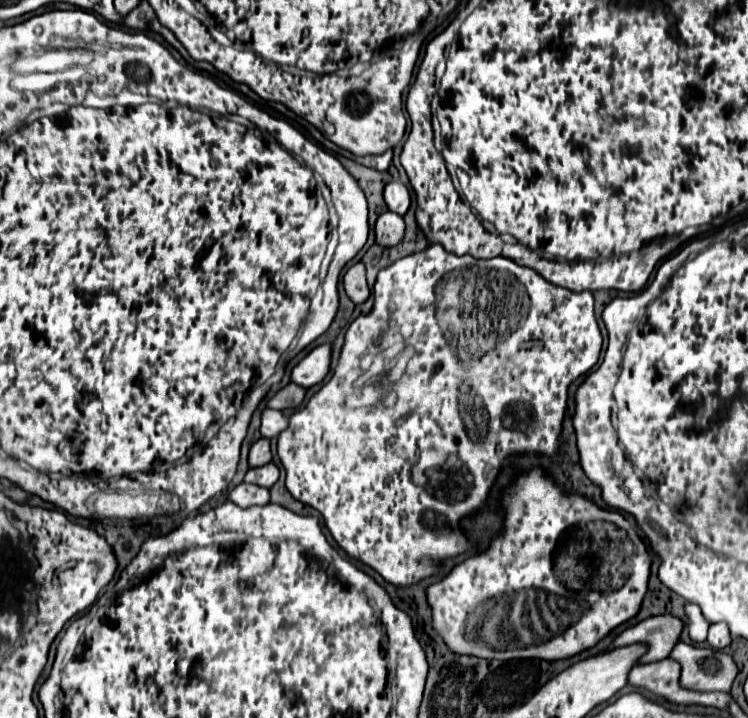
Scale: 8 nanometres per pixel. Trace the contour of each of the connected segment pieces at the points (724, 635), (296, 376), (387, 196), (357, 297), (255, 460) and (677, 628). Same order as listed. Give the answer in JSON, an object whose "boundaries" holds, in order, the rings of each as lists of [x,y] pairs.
{"boundaries":[[[[718,622],[718,624],[712,624],[710,630],[708,630],[708,640],[706,640],[714,650],[722,650],[730,644],[730,632],[728,632],[728,626],[724,622]]],[[[322,344],[316,346],[314,350],[310,350],[292,370],[290,378],[294,384],[302,386],[302,388],[310,388],[314,384],[320,384],[324,380],[324,376],[330,370],[330,344]]],[[[388,182],[384,188],[384,200],[388,204],[388,208],[400,216],[406,214],[406,210],[410,208],[410,192],[402,182]]],[[[356,262],[354,266],[350,266],[346,270],[346,274],[342,278],[342,284],[344,284],[344,290],[346,290],[348,298],[354,304],[362,304],[370,296],[370,290],[368,290],[368,284],[366,284],[366,274],[364,274],[364,264],[362,262]]],[[[260,438],[260,440],[254,442],[252,448],[250,448],[250,458],[248,458],[250,468],[264,466],[264,464],[268,464],[270,460],[272,460],[272,454],[270,454],[270,440]]],[[[670,614],[652,616],[648,620],[638,622],[636,626],[626,628],[624,632],[620,632],[612,640],[608,650],[628,646],[628,644],[644,644],[646,652],[644,652],[644,656],[640,656],[638,664],[648,664],[648,662],[668,658],[670,650],[678,642],[680,632],[682,632],[682,622],[678,618],[674,618]]]]}

